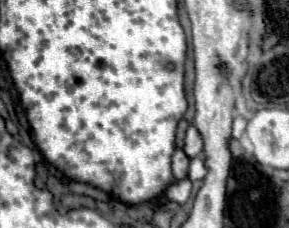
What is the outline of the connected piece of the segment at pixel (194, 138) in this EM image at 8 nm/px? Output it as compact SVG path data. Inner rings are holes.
M190 126L188 132L186 132L186 146L184 146L184 152L186 152L190 158L194 158L194 156L200 154L202 146L204 146L204 142L202 142L202 136L200 136L198 128L196 128L196 126Z

